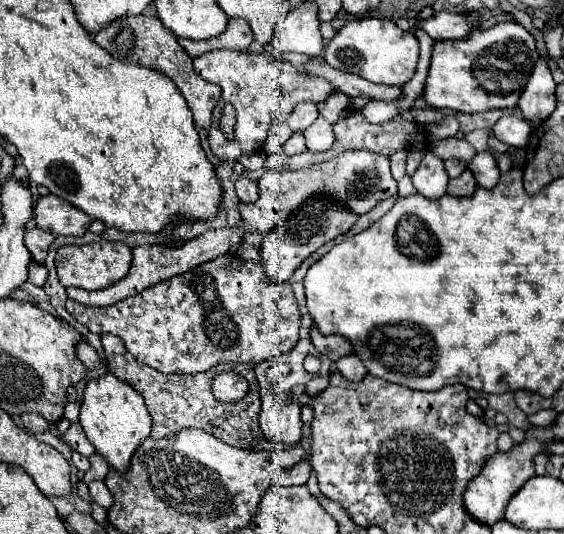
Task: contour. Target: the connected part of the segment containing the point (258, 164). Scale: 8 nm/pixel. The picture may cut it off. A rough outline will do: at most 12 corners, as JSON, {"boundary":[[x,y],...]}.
{"boundary":[[264,152],[240,156],[237,160],[246,170],[263,167]]}

